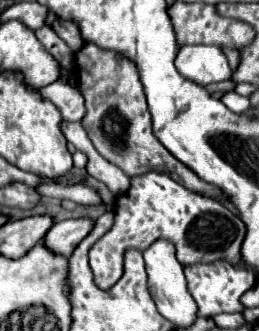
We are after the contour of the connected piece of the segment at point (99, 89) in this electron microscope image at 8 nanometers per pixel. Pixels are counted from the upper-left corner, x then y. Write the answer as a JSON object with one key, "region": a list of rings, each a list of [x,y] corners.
{"region":[[[84,44],[76,54],[76,76],[78,76],[78,84],[80,84],[80,92],[86,100],[86,114],[80,120],[80,124],[84,126],[84,130],[88,132],[90,142],[94,144],[94,148],[98,150],[98,154],[102,158],[106,158],[108,162],[112,162],[114,166],[118,166],[120,170],[124,170],[128,176],[136,176],[136,174],[146,174],[146,172],[166,172],[172,176],[172,180],[178,180],[184,188],[210,196],[210,198],[226,198],[230,200],[222,190],[218,190],[216,186],[204,182],[200,176],[196,176],[192,170],[188,170],[182,162],[178,162],[162,144],[160,140],[156,140],[156,136],[152,134],[152,118],[148,112],[148,104],[146,104],[146,96],[144,96],[144,88],[140,84],[136,66],[128,60],[124,60],[122,56],[116,56],[116,52],[102,52],[100,48],[96,48],[94,44]]]}

